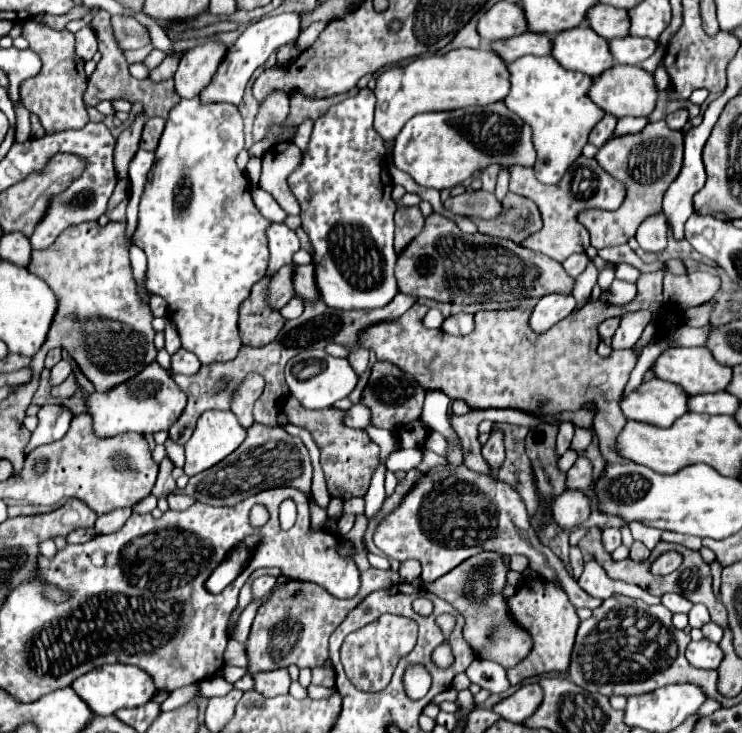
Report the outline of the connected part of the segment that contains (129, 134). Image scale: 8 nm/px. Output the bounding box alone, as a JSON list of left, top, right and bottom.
[115,114,145,178]

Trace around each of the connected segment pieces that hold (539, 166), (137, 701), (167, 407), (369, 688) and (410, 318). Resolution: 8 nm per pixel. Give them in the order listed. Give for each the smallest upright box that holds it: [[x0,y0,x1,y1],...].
[[503,56,605,184],[71,664,157,716],[85,362,187,438],[343,614,417,692],[359,272,663,462]]

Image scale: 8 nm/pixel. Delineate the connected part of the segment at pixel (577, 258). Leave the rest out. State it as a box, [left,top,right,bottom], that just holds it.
[563,254,589,278]

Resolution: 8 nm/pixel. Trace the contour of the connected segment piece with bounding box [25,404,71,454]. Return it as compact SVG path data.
M45 404L39 408L37 418L39 418L39 424L37 424L35 432L31 434L29 444L25 446L25 454L33 452L37 446L51 444L51 442L63 438L69 430L69 424L71 424L71 412L63 406Z

